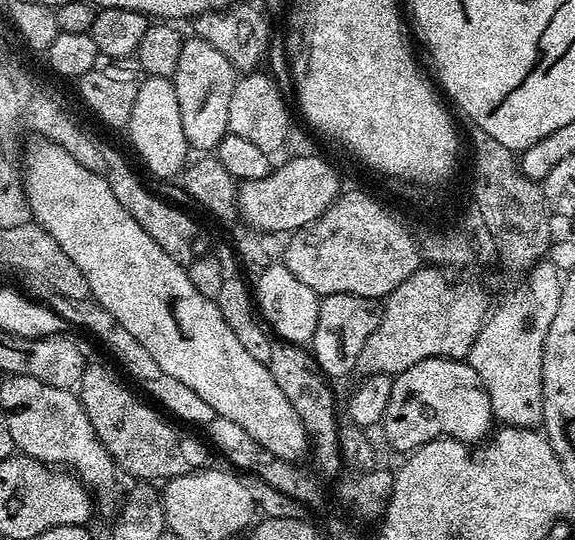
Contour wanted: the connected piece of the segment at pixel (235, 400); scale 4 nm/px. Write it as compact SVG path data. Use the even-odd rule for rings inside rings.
M38 137L26 150L24 147L23 181L29 207L33 209L32 221L55 238L72 263L85 274L93 302L104 308L147 348L148 355L159 364L162 374L187 384L214 409L216 417L225 418L243 428L266 455L269 453L274 459L290 464L296 463L296 458L304 454L306 457L310 444L305 425L299 420L299 412L291 408L291 400L287 400L279 384L275 384L275 376L271 376L268 365L260 357L251 356L239 344L216 301L203 296L203 292L191 284L188 269L172 259L147 234L139 221L132 218L127 208L119 204L105 174L83 168L71 152L48 138Z

